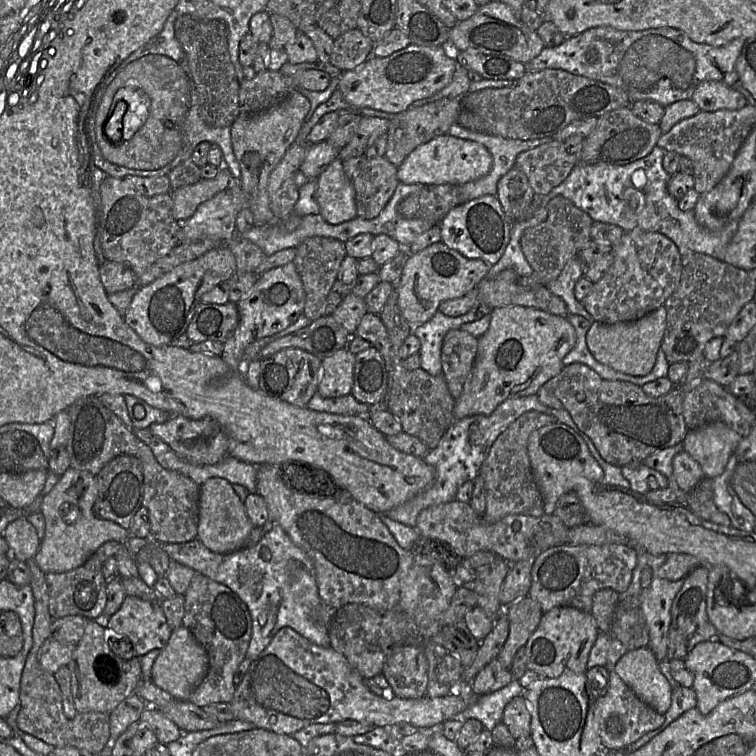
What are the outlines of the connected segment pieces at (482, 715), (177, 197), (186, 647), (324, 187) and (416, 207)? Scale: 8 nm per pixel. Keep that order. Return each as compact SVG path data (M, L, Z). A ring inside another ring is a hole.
M513 679L507 686L493 693L479 696L475 701L464 710L460 719L479 720L484 729L491 731L499 722L502 721L505 706L516 696L524 694L518 679Z
M227 167L219 168L218 174L213 179L201 179L195 184L185 185L176 190L171 190L173 199L173 217L179 221L189 219L199 205L213 198L230 185L234 179Z
M184 626L173 630L166 646L154 661L151 680L175 700L188 701L193 691L205 678L209 667L207 652Z
M340 157L333 160L326 170L316 180L315 200L320 209L320 215L328 223L336 225L357 217L355 189L347 177Z
M425 185L402 200L397 211L405 219L423 219L440 224L450 210L463 203L466 202L461 185Z

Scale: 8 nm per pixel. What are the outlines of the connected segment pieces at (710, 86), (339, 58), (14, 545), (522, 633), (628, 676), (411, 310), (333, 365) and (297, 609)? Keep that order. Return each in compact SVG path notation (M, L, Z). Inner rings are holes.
M721 81L700 82L691 99L700 111L738 110L747 105L744 96Z
M352 29L334 40L330 63L341 71L357 68L372 56L374 44L358 29Z
M27 517L11 522L4 532L4 537L13 557L23 562L33 559L41 545L36 528Z
M525 596L505 608L509 621L509 634L498 655L501 664L510 669L518 649L525 647L543 615L540 604Z
M648 646L627 651L615 664L614 672L644 703L660 714L667 712L673 689Z
M442 241L434 243L415 254L410 254L402 274L395 284L399 309L411 326L422 325L435 315L442 302L461 298L475 289L488 274L489 269L489 264L482 259L466 258L458 251L447 247Z
M347 348L322 360L317 394L339 398L351 394L354 382L355 355Z
M277 521L264 525L264 535L253 547L242 548L229 554L210 551L200 540L194 539L184 543L158 543L171 560L179 562L195 572L226 585L234 591L247 605L252 620L252 633L245 657L253 661L272 641L277 632L289 627L310 642L329 647L328 628L316 625L311 620L311 611L322 601L318 593L315 568L307 554L296 546Z

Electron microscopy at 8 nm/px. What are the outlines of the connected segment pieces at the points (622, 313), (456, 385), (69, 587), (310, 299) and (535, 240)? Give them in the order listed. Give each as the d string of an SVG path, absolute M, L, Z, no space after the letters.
M634 229L625 231L619 244L612 247L614 262L603 277L594 283L592 290L580 303L596 322L614 324L639 320L664 305L675 291L681 277L681 255L677 246L658 232Z
M461 329L446 333L441 348L442 375L456 400L463 391L478 349L478 338Z
M108 541L101 545L80 567L62 573L45 574L49 590L49 613L52 619L80 615L95 620L104 615L107 603L107 580L102 573L102 568L106 560L114 557L123 545L122 542Z
M310 237L295 248L293 263L301 279L305 292L303 315L311 322L324 315L327 296L337 280L341 263L347 255L345 243L330 237Z
M556 196L547 205L547 218L540 224L526 229L520 239L523 254L533 269L530 276L521 276L521 285L546 285L556 279L566 263L591 241L591 227L594 220L584 211L576 207L572 201Z

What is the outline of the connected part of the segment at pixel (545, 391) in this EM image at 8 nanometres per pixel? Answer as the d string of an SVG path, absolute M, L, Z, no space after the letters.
M704 357L688 362L683 382L674 386L668 394L654 398L646 395L636 384L604 379L587 365L577 362L564 366L558 375L541 386L536 395L545 406L567 410L578 428L593 441L602 458L612 465L624 467L631 461L644 461L660 450L683 442L688 431L683 418L683 398L688 391L704 379L706 366L707 362Z

